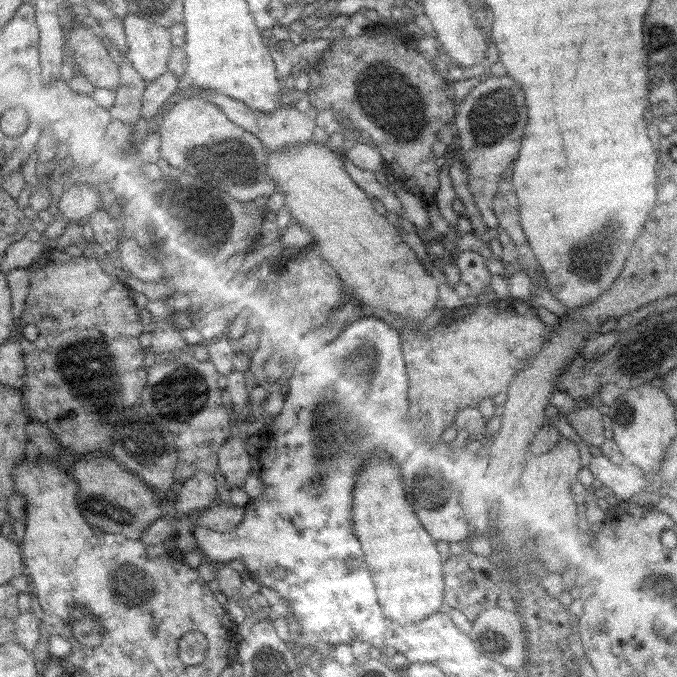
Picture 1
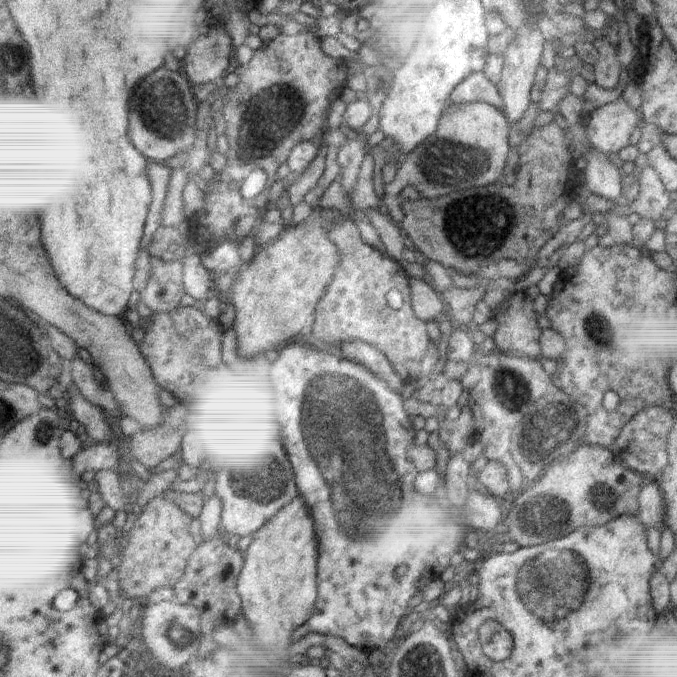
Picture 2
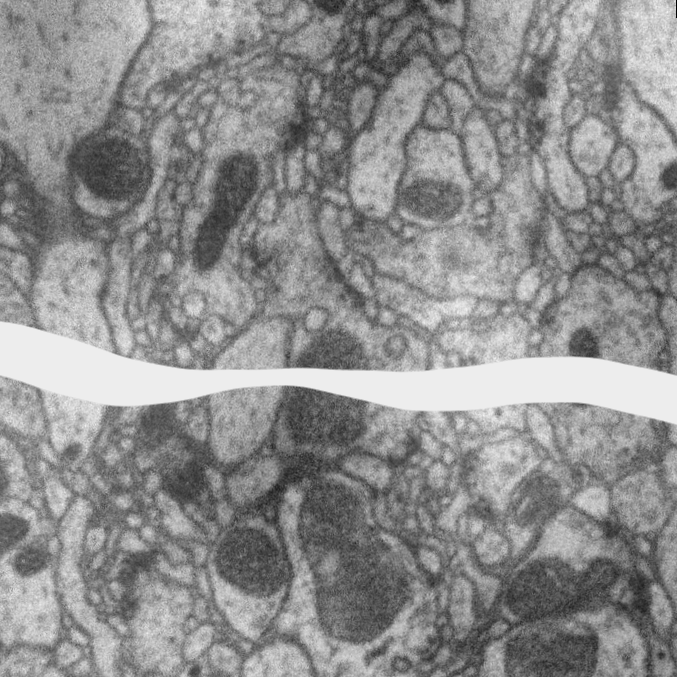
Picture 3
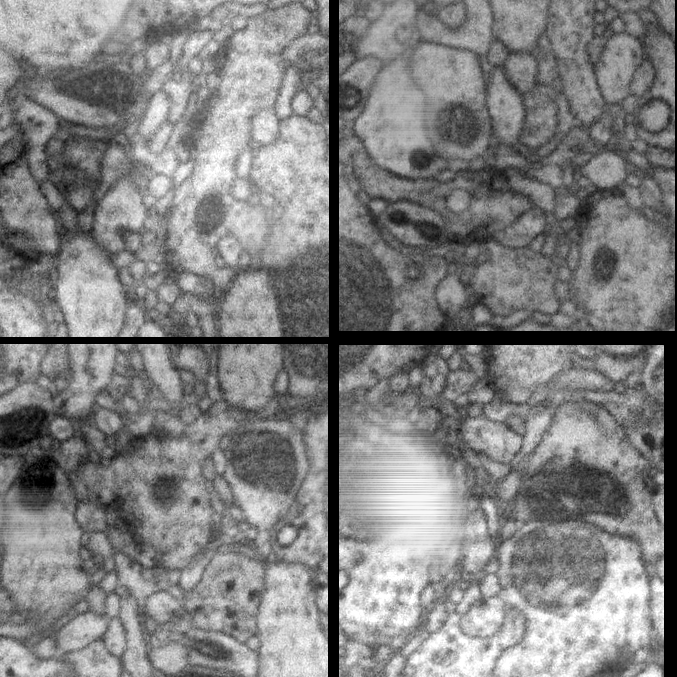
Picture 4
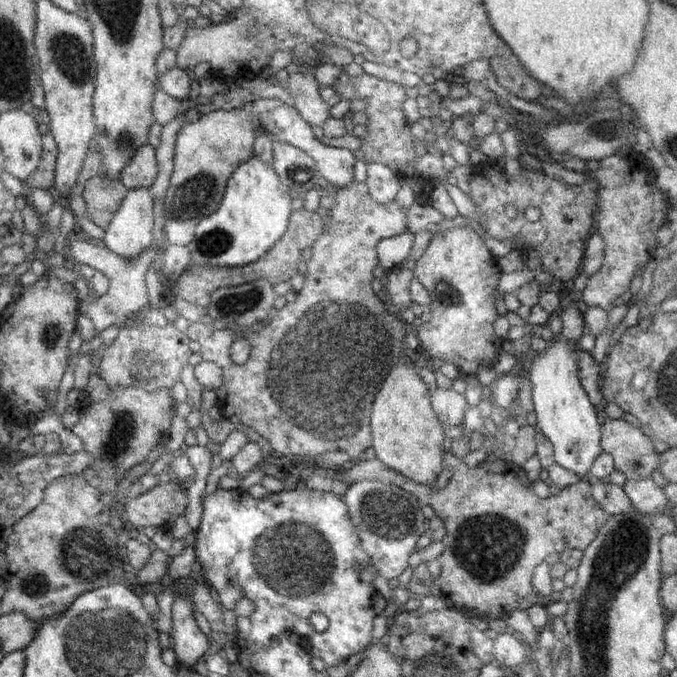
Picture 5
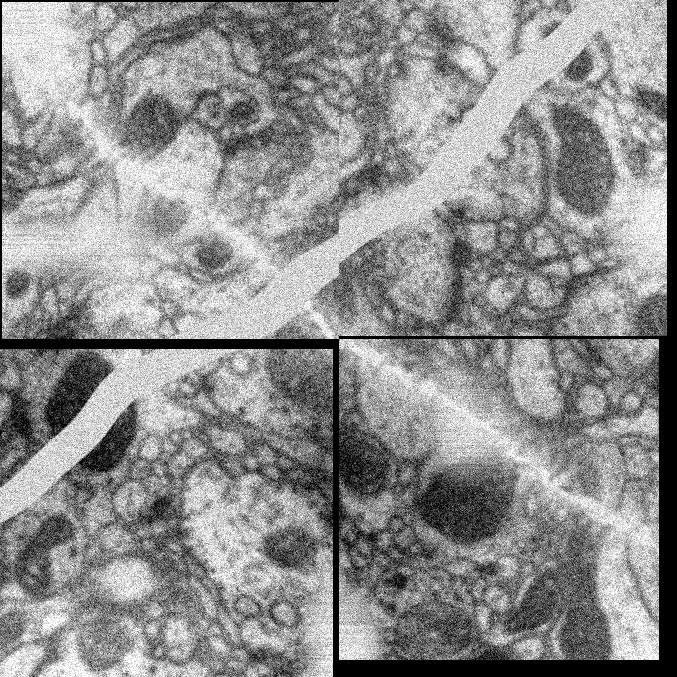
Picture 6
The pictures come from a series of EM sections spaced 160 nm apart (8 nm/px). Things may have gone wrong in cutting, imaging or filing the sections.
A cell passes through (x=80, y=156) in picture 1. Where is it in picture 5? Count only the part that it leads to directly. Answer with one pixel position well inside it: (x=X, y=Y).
(x=16, y=133)

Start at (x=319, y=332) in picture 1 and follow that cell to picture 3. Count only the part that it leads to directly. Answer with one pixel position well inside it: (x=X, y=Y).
(x=378, y=475)

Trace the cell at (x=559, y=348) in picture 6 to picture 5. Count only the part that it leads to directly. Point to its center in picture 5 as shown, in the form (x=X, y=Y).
(x=631, y=449)

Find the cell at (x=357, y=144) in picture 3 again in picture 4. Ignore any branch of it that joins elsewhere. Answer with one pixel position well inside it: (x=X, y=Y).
(x=391, y=125)

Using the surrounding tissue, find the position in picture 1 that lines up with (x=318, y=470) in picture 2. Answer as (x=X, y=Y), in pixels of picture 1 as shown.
(x=364, y=474)

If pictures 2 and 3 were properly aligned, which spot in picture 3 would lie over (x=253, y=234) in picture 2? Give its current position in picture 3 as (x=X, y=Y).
(x=229, y=302)

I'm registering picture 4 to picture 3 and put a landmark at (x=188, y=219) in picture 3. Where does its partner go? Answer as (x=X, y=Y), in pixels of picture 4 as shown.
(x=200, y=143)

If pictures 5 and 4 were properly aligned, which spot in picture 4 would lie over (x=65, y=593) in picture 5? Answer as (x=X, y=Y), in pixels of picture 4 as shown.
(x=594, y=521)

